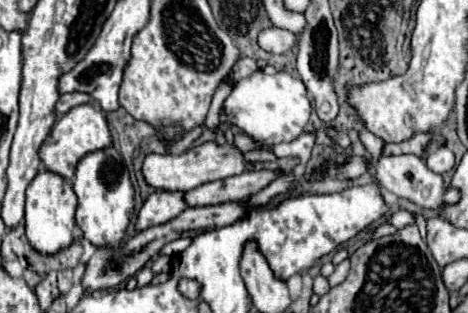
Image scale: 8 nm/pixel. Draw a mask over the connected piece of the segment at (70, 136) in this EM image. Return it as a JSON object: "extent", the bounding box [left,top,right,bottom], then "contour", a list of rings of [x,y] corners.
{"extent":[38,103,112,181],"contour":[[[84,103],[84,105],[78,105],[74,109],[70,109],[66,115],[58,117],[52,131],[48,133],[46,141],[42,143],[38,155],[44,163],[44,169],[50,171],[50,173],[56,173],[60,175],[62,179],[70,181],[74,179],[74,171],[76,171],[76,163],[90,151],[98,151],[102,147],[108,147],[112,143],[112,135],[110,135],[110,129],[108,129],[108,123],[106,123],[106,115],[104,111],[100,109],[94,109],[92,105]]]}

